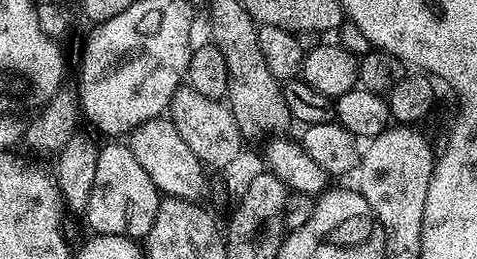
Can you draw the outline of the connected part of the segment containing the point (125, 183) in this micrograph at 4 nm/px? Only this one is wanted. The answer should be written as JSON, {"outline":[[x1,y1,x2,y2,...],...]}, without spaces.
{"outline":[[117,139,110,141,113,141,110,145,102,144,98,148,95,183,91,183,91,199,87,199,83,220,93,228,94,234,143,239,155,223,163,194,157,190,155,183,151,183,151,175,143,171,128,144,121,142,120,145]]}

